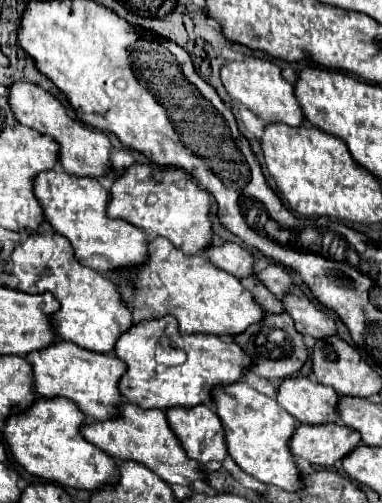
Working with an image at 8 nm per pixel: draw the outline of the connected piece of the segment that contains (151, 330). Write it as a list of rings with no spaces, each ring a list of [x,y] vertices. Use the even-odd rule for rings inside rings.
[[[170,315],[160,319],[150,319],[132,325],[116,343],[114,353],[128,365],[128,371],[120,379],[120,393],[128,403],[142,409],[162,409],[172,407],[196,407],[200,403],[212,401],[212,391],[220,385],[232,385],[242,379],[242,375],[252,367],[252,359],[236,345],[214,335],[180,335],[178,321]],[[158,344],[165,348],[170,345],[186,353],[186,361],[178,367],[168,367],[158,363],[155,349]]]

